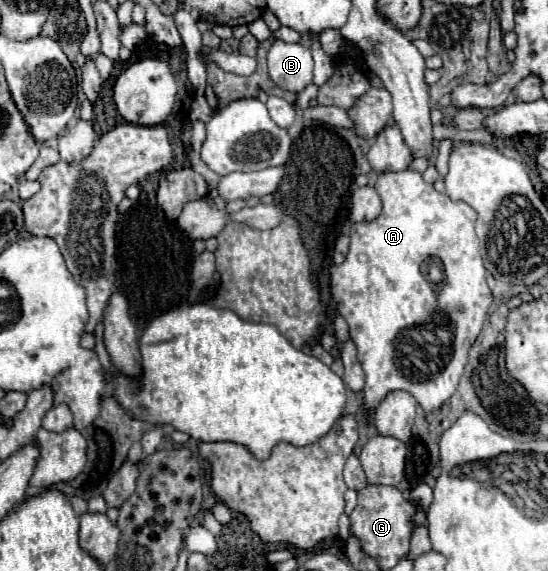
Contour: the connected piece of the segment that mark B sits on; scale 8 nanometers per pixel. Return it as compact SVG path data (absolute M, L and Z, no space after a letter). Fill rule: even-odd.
M274 41L268 51L268 71L272 81L292 93L312 83L312 53L302 43Z

